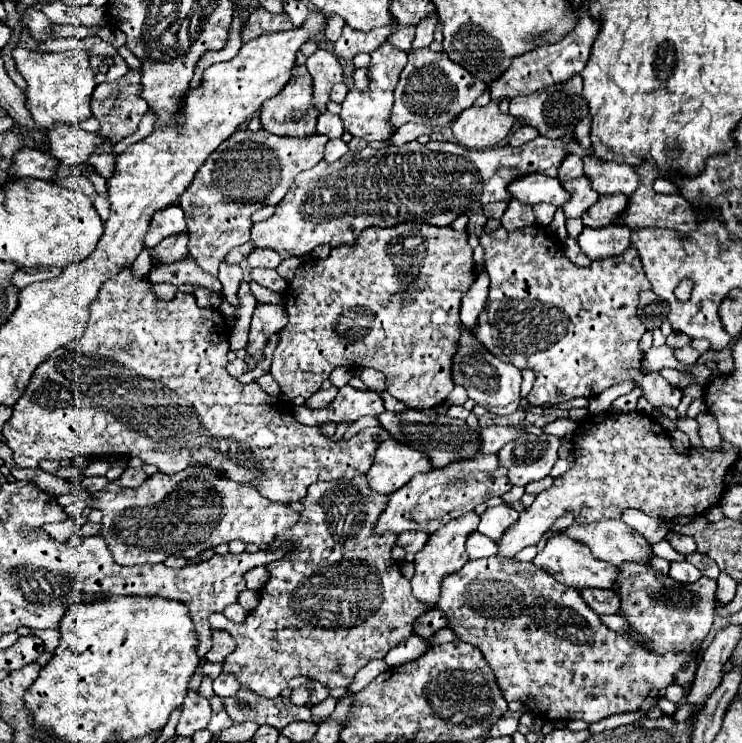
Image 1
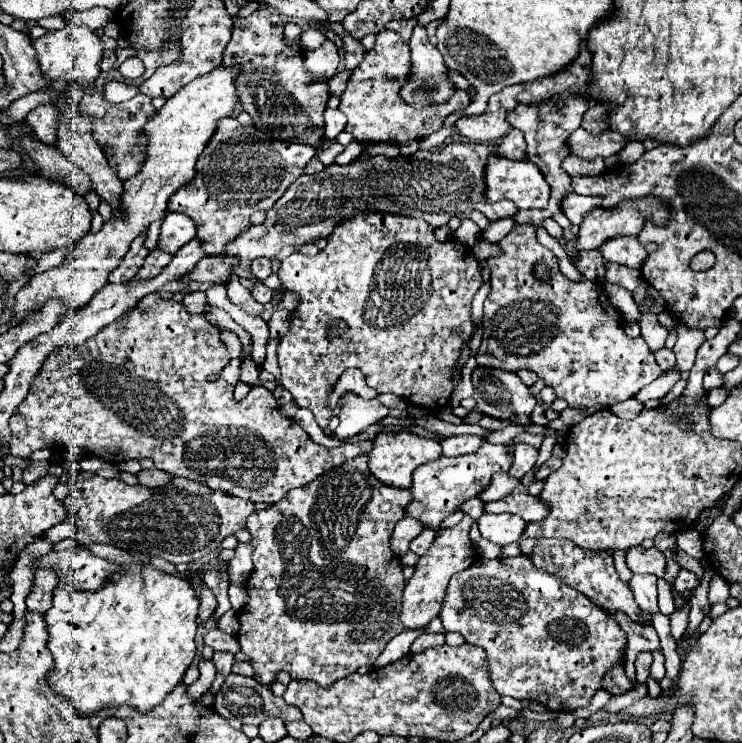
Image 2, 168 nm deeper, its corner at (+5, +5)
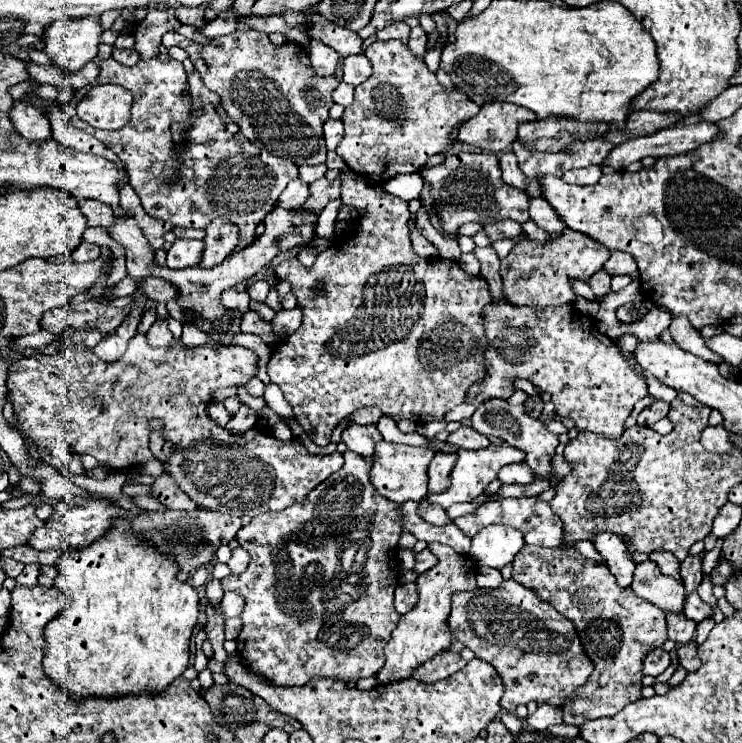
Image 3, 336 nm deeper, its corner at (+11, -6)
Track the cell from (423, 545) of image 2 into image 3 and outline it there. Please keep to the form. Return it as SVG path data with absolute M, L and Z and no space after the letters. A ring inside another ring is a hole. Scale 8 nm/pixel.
M425 548L425 550L421 550L421 552L415 554L415 572L417 574L433 568L435 564L437 564L437 556L429 548Z

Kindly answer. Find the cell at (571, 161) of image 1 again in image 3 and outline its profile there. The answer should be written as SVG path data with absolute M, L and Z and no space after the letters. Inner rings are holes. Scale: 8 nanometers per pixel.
M587 166L563 174L563 180L569 184L595 184L599 182L599 178L601 178L601 166Z

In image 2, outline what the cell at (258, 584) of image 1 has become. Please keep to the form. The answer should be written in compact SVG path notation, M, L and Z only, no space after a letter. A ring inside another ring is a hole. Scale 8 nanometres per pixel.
M237 543L235 557L229 561L229 567L227 567L231 583L237 583L237 585L247 583L247 577L251 575L251 569L253 569L251 555L253 555L253 547L249 543Z

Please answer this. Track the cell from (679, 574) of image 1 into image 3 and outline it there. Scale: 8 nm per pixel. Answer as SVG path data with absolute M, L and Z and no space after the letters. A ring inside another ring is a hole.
M693 590L693 592L687 592L687 598L685 598L685 612L683 612L687 618L691 618L691 620L695 620L695 622L701 622L703 618L713 616L711 612L713 612L711 606L705 604L705 602L699 598L699 594L697 594L695 590Z

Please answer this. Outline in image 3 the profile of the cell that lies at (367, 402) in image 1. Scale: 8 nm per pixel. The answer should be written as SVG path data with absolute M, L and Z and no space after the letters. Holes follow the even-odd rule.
M349 422L347 428L341 432L341 442L345 442L345 446L351 450L351 452L357 452L365 458L371 460L373 456L373 446L375 442L381 440L381 432L377 428L377 424L355 424L355 422Z

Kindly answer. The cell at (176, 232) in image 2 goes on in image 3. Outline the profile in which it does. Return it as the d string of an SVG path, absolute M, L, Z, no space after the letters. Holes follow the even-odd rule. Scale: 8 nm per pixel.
M177 238L167 252L167 266L169 268L187 268L197 266L203 252L203 240L187 240Z

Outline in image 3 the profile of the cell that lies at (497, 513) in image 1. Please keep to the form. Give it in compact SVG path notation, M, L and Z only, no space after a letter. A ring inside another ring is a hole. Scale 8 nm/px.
M503 524L485 526L471 538L469 556L481 566L503 568L505 564L513 562L515 554L525 546L521 532Z

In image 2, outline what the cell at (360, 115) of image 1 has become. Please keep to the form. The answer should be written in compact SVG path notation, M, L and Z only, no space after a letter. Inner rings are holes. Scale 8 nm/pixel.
M381 31L377 35L375 47L367 51L361 65L353 71L345 93L341 95L339 109L347 115L349 123L345 127L347 133L353 135L357 143L391 143L391 145L405 145L413 139L429 137L431 133L443 127L443 121L455 113L463 111L469 105L469 95L453 95L447 103L441 103L435 109L415 111L407 105L399 91L403 83L411 75L411 51L405 41L401 41L399 33L395 31Z

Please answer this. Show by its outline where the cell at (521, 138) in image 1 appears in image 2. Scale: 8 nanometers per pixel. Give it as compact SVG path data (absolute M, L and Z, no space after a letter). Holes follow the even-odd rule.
M511 129L509 135L503 137L503 143L497 147L499 155L505 159L513 159L513 161L523 161L525 159L525 139L523 133L519 133L519 129Z

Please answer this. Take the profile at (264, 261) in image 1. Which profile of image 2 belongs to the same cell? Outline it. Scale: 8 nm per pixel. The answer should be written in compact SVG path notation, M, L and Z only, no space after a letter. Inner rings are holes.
M259 257L251 263L251 271L257 279L267 279L271 275L271 259L265 259L265 257Z

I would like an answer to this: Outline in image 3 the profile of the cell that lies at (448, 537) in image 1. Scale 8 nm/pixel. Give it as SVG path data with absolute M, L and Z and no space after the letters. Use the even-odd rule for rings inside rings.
M431 542L429 550L433 550L437 554L439 562L437 562L437 566L433 566L433 570L417 576L419 600L413 610L409 610L407 614L403 614L399 618L399 624L393 630L391 640L385 646L385 666L381 668L381 672L377 672L379 684L389 684L389 682L407 678L419 664L433 658L437 652L447 650L449 644L453 642L447 632L451 594L457 590L475 590L475 586L477 586L475 584L477 568L475 568L475 564L471 564L467 554L459 554L451 546L445 546L439 542Z

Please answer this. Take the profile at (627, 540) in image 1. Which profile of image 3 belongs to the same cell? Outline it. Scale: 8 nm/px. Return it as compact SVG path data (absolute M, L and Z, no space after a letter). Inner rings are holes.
M653 560L637 564L633 576L633 592L663 612L681 612L685 602L685 588L673 576L661 574L659 566Z

